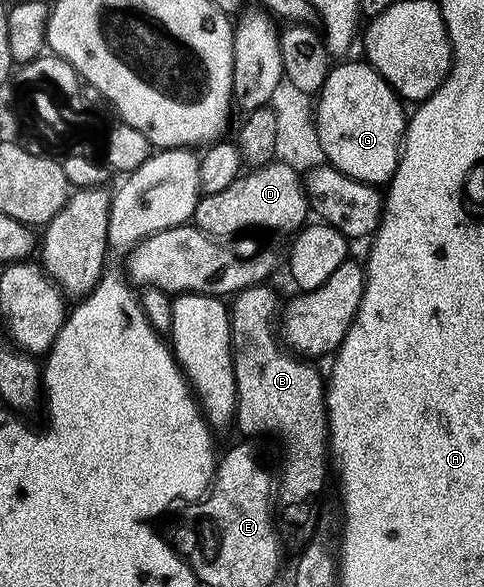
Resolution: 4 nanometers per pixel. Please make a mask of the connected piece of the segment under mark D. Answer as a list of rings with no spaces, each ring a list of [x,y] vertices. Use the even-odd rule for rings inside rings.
[[[274,160],[242,173],[240,178],[227,184],[223,192],[198,198],[192,221],[207,234],[233,236],[229,234],[249,230],[252,226],[262,226],[265,230],[296,232],[306,225],[310,214],[309,197],[305,195],[302,175],[295,168]]]

